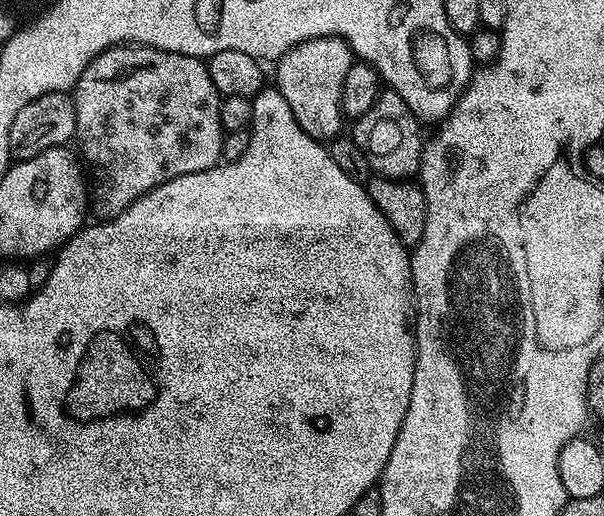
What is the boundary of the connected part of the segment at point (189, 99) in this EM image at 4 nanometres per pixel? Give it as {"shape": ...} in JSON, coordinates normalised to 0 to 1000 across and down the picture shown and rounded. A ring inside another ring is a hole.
{"shape":[[[185,91],[134,138],[121,194],[123,271],[131,273],[129,295],[151,349],[147,405],[164,419],[159,422],[166,430],[199,421],[228,382],[238,382],[275,351],[364,318],[373,264],[363,213],[366,190],[359,169],[353,169],[353,153],[346,153],[341,116],[242,91]]]}

